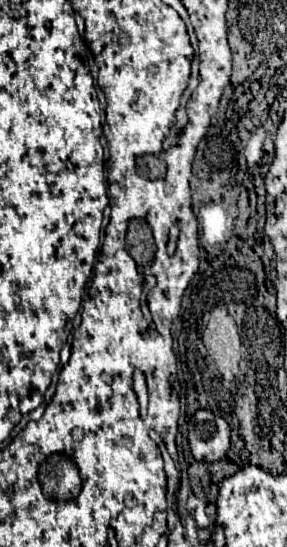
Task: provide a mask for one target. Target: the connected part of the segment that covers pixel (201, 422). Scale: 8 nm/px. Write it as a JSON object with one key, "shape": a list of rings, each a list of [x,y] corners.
{"shape":[[[199,409],[189,421],[189,445],[197,461],[215,463],[231,447],[231,427],[223,417]]]}

